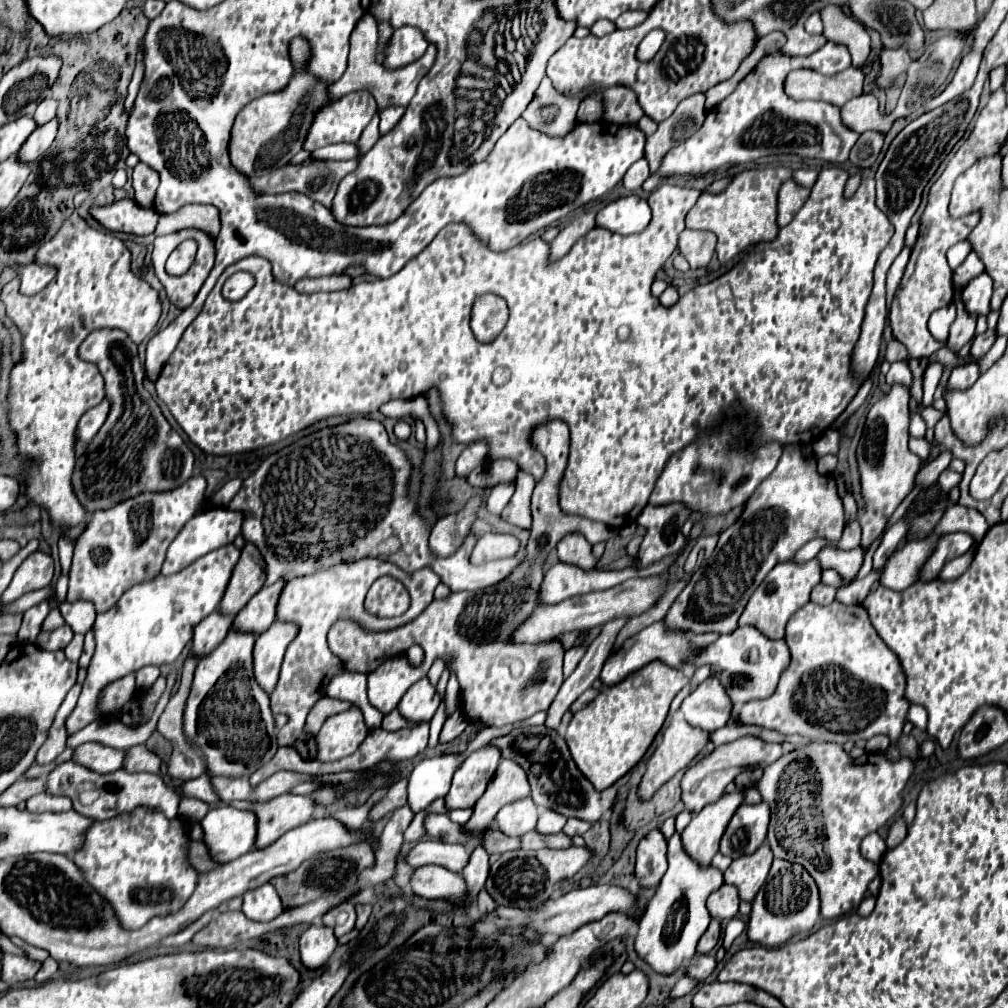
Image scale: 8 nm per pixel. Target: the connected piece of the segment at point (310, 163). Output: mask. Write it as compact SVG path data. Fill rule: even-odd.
M308 159L308 161L300 163L300 165L278 167L270 175L264 175L264 177L250 177L248 181L250 181L250 189L254 189L256 195L278 195L280 191L300 191L300 193L308 195L310 199L330 207L332 199L336 195L338 183L348 173L352 173L356 167L358 167L356 159L350 159L350 161L318 161L318 159Z

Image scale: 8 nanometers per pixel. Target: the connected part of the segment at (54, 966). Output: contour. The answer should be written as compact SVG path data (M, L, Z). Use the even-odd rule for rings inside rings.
M48 957L44 963L42 963L42 969L36 973L36 981L38 983L44 983L44 981L50 981L58 971L58 961Z

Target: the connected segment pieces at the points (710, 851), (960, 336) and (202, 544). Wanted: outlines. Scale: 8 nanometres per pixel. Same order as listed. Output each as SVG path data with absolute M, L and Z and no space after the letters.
M742 791L722 795L716 803L706 805L702 811L694 813L688 827L682 831L682 847L690 855L692 861L700 863L700 867L708 867L712 857L718 853L720 837L730 821L730 815L742 803Z
M958 301L956 305L958 305L958 317L952 323L948 337L948 349L952 349L954 353L958 353L966 343L970 343L976 329L976 319L970 319L970 315L966 315L962 301Z
M206 507L206 509L202 509L182 527L182 531L174 539L174 543L168 547L166 561L164 561L164 567L162 567L162 575L168 577L168 575L174 575L174 573L180 573L182 569L192 565L196 559L204 557L206 553L234 543L234 539L242 533L242 523L244 523L242 511L232 511L232 509L226 509L226 507Z

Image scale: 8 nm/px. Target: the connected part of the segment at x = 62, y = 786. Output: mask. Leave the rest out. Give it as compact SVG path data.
M64 761L56 765L56 769L46 777L46 793L50 795L66 795L74 803L74 811L80 815L86 815L90 819L108 819L122 811L132 811L136 805L148 805L158 807L164 811L166 817L178 815L178 803L182 797L194 797L206 803L220 803L214 785L210 783L210 775L204 773L196 779L184 781L182 785L168 785L162 781L160 775L154 773L128 773L128 771L114 771L114 773L96 773L88 767L78 767L74 761Z

